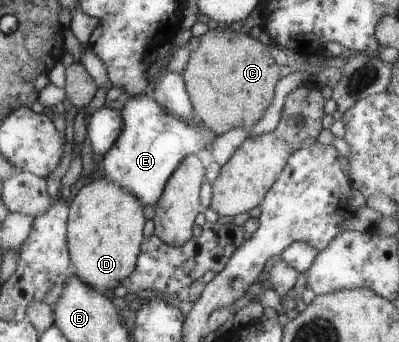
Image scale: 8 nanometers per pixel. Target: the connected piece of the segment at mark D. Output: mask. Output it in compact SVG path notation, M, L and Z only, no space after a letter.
M91 177L80 182L67 200L68 220L66 221L66 241L69 264L72 272L86 285L104 294L120 286L120 281L128 277L134 269L136 255L143 239L142 228L145 223L143 206L140 201L124 191L120 185L108 181L106 177Z

